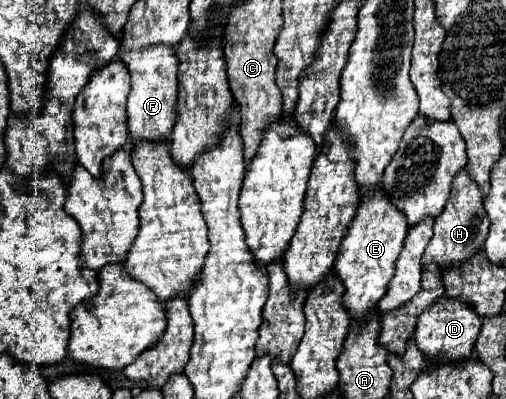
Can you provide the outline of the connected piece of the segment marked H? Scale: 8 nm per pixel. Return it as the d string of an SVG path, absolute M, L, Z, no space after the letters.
M460 169L452 181L452 193L444 207L444 211L434 221L434 237L430 239L426 253L422 257L422 265L438 263L440 267L448 263L460 263L470 259L480 247L484 247L488 235L488 217L482 207L482 191L476 181L468 175L466 169Z

